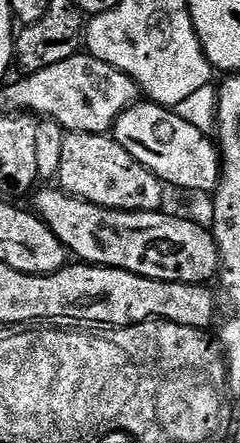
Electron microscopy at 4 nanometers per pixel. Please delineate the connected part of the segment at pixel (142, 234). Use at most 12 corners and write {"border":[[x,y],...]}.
{"border":[[40,189],[34,213],[80,263],[207,284],[206,225]]}

